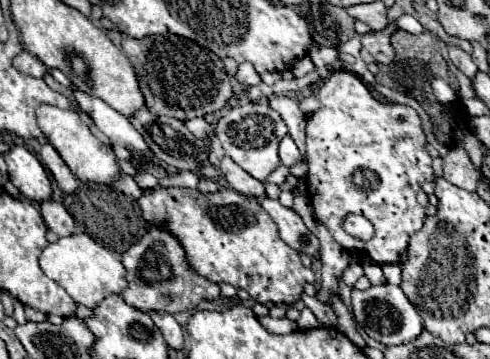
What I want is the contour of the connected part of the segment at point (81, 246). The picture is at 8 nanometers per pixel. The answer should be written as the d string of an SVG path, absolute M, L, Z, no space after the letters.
M83 232L63 236L57 242L45 246L45 250L39 256L39 266L51 280L63 286L77 304L83 304L87 308L101 302L109 294L113 292L119 294L127 288L123 262L113 252L109 252L107 248L97 244L93 238L89 238Z

